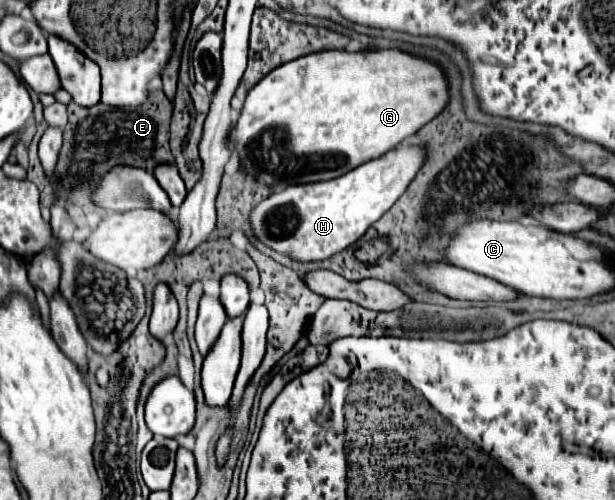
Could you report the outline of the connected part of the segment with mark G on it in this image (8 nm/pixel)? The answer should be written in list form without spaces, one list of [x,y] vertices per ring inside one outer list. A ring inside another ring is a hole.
[[[388,49],[388,51],[372,51],[370,53],[348,53],[348,51],[322,51],[322,53],[310,53],[310,55],[304,55],[304,57],[298,57],[294,61],[288,61],[286,65],[280,65],[278,69],[270,71],[266,77],[262,77],[246,95],[246,101],[244,101],[244,107],[240,111],[240,117],[232,123],[232,131],[230,131],[230,145],[234,147],[234,151],[238,153],[240,157],[240,167],[248,173],[250,169],[254,171],[264,171],[264,173],[270,173],[276,181],[280,183],[286,183],[286,185],[304,185],[304,183],[316,183],[316,181],[328,181],[328,179],[334,179],[334,177],[340,177],[344,173],[348,173],[350,169],[356,169],[358,165],[366,163],[366,161],[372,161],[380,155],[384,155],[386,151],[390,151],[392,147],[396,147],[398,143],[402,143],[406,137],[412,137],[422,125],[426,125],[430,119],[434,119],[446,105],[448,101],[448,87],[446,87],[446,81],[444,81],[444,75],[440,71],[440,67],[436,67],[434,63],[430,61],[424,61],[424,59],[418,59],[418,57],[412,57],[412,55],[406,55],[402,51],[394,51],[394,49]],[[276,135],[282,135],[278,139],[278,145],[282,143],[282,149],[284,149],[284,155],[282,155],[282,161],[278,161],[276,165]]]

